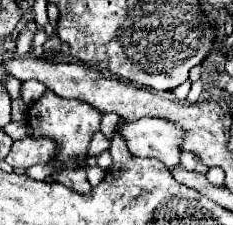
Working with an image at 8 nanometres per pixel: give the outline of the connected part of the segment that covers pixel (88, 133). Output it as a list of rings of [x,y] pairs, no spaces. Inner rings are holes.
[[[45,91],[43,97],[39,101],[35,101],[29,109],[27,109],[27,123],[33,129],[33,137],[49,137],[57,143],[57,159],[61,161],[61,165],[57,167],[57,171],[63,169],[75,169],[75,165],[71,165],[71,157],[87,157],[87,147],[89,141],[93,137],[93,133],[99,131],[99,123],[101,123],[101,111],[85,101],[73,101],[73,99],[63,99],[57,97],[53,91]]]

